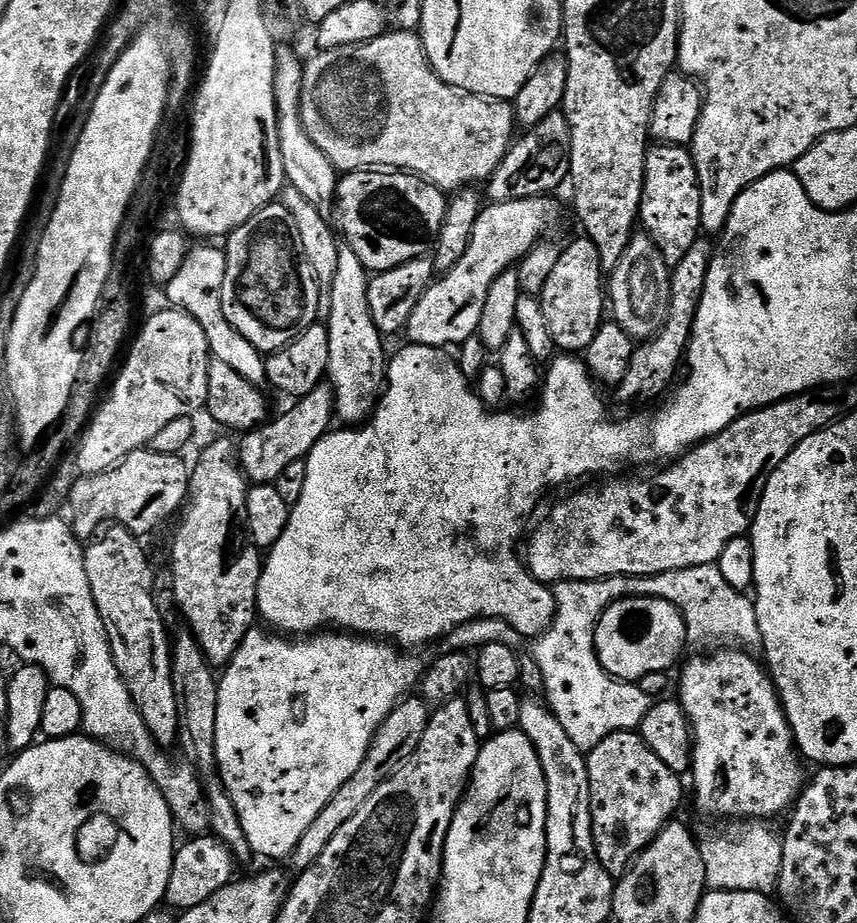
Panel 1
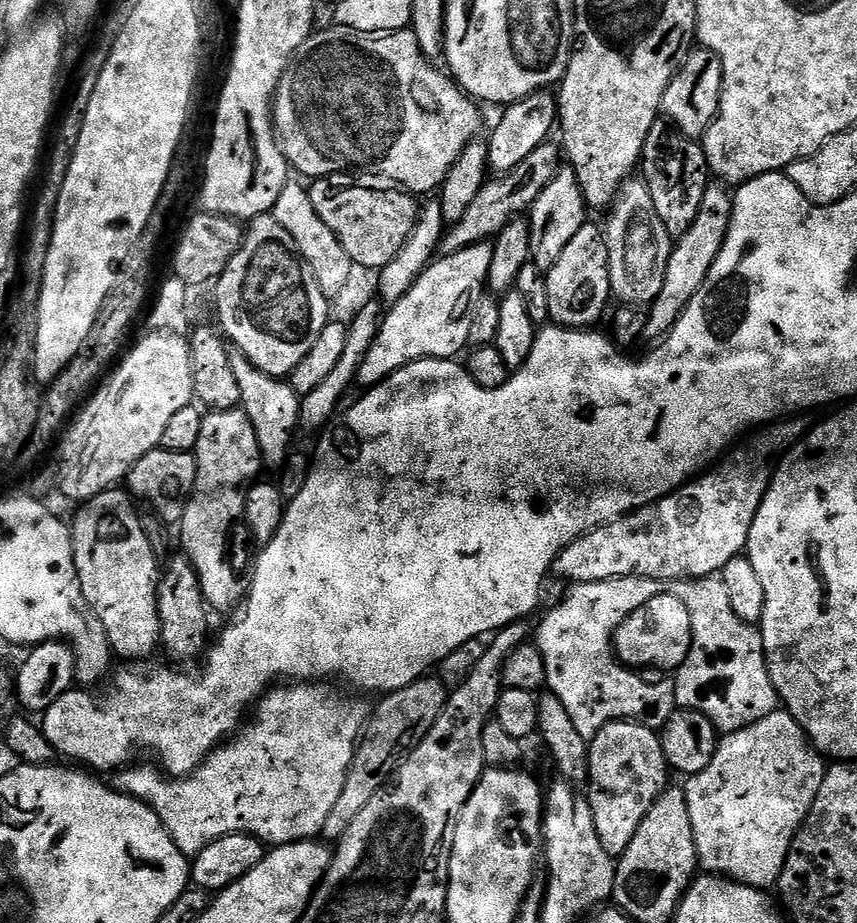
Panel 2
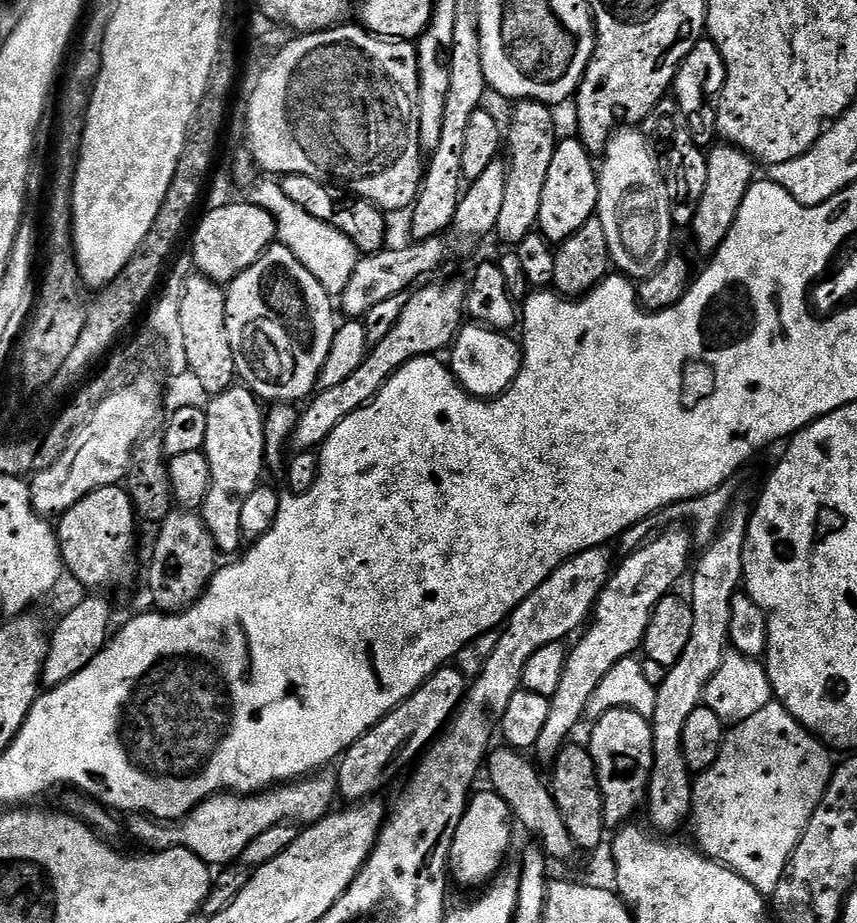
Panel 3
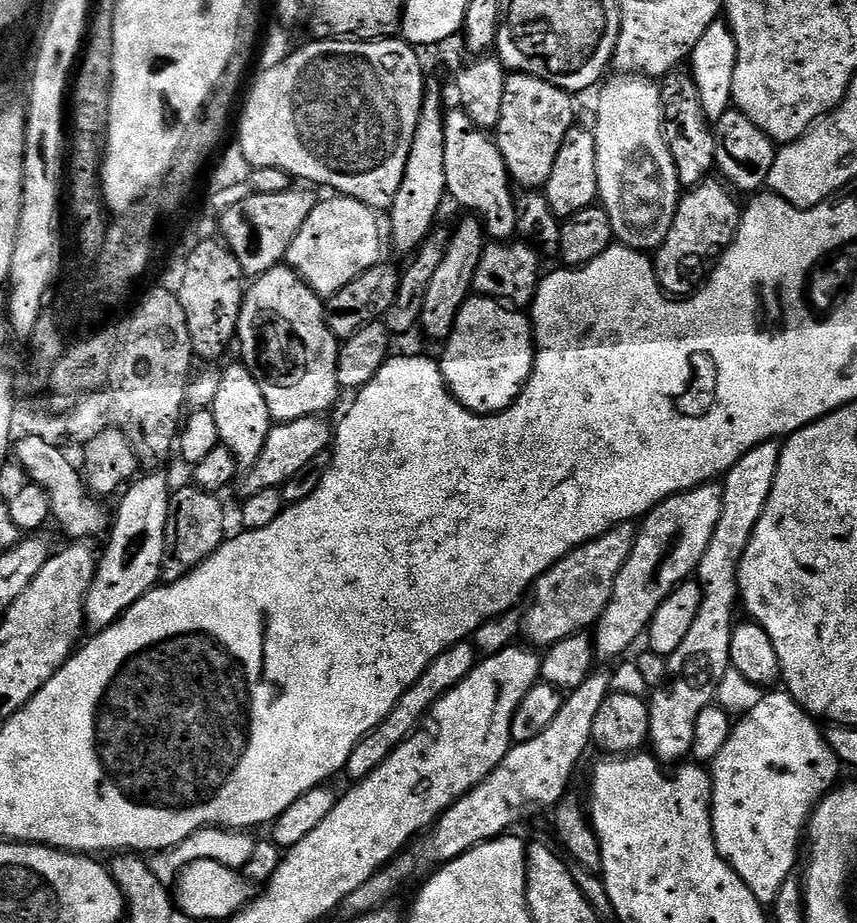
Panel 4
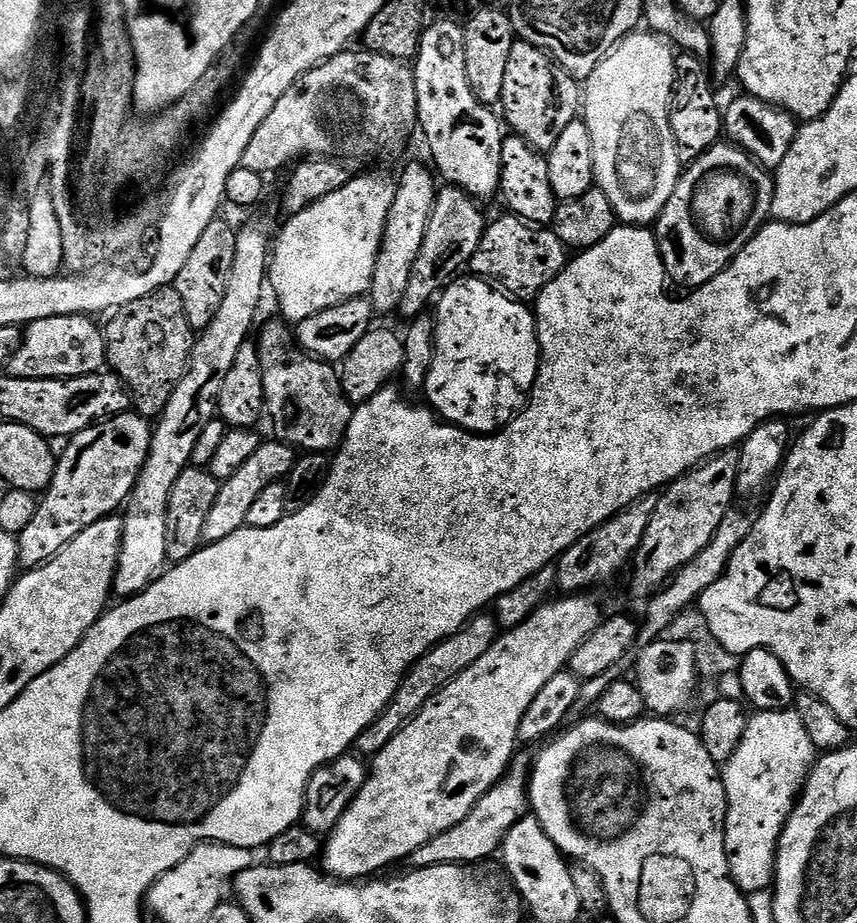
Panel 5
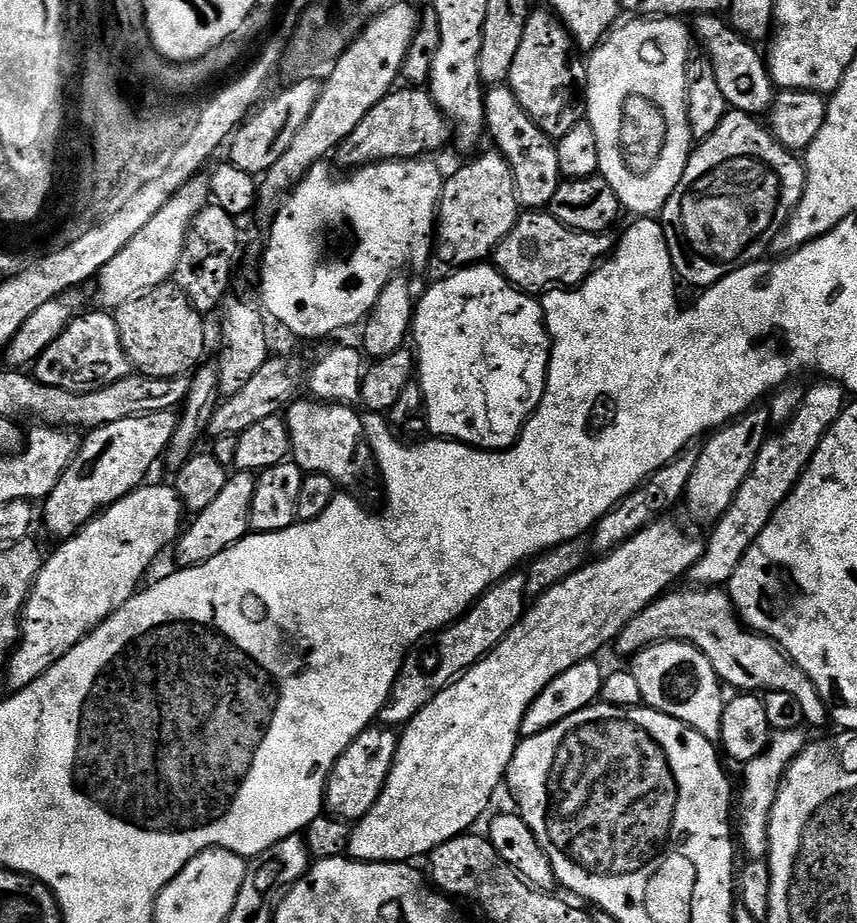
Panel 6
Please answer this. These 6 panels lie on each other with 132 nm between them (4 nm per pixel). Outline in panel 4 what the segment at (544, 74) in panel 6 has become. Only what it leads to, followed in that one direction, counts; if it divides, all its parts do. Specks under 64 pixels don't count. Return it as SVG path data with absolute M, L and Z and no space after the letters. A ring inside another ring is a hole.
M513 72L505 79L502 118L498 118L498 126L494 129L494 139L506 162L509 177L517 189L540 190L548 183L550 173L554 171L554 158L558 158L558 149L562 147L568 131L574 127L572 100L573 97L569 93L542 78Z

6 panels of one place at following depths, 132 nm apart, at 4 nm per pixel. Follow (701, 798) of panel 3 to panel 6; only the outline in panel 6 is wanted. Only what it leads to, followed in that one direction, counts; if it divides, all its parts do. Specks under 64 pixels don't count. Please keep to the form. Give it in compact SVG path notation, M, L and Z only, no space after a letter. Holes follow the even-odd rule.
M798 728L775 733L769 739L767 750L743 765L744 785L738 788L738 844L749 861L763 860L768 855L768 823L772 807L788 767L806 747L804 734Z

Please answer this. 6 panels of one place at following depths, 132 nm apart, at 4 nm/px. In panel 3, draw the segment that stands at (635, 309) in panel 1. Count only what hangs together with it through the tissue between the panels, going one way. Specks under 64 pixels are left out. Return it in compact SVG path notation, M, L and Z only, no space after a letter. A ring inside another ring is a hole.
M635 127L617 131L608 141L598 168L600 193L596 215L606 230L612 263L623 275L639 282L667 262L672 248L672 207L661 161L648 149L648 140Z

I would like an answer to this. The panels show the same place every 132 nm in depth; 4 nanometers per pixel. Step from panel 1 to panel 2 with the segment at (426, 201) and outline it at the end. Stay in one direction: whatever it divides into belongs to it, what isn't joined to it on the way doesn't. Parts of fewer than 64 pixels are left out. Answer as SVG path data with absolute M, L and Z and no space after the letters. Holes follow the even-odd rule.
M324 178L311 181L308 197L314 202L314 210L318 210L318 218L334 230L338 242L342 242L342 250L350 254L357 269L379 270L387 266L414 230L418 215L417 197L403 190L392 191L396 192L375 192L372 188L336 189Z

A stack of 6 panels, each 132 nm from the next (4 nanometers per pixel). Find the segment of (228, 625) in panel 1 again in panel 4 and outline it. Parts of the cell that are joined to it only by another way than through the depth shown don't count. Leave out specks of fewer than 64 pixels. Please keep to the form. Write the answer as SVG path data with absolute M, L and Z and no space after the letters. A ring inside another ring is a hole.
M235 363L220 372L218 394L214 394L210 410L214 414L214 422L218 425L221 445L228 449L237 465L250 466L256 461L258 454L262 454L262 446L266 446L266 438L274 426L274 421L254 374L250 374L244 363Z

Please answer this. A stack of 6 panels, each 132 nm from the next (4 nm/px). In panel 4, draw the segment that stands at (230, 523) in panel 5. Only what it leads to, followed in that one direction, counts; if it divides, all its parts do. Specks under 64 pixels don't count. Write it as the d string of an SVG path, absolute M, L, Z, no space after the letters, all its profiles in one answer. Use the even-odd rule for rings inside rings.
M323 415L307 416L273 426L266 438L266 446L262 446L262 454L258 454L256 461L247 469L248 477L244 480L245 493L253 496L262 490L283 489L284 483L294 478L294 474L298 474L298 470L302 470L306 462L311 462L312 459L318 458L318 454L329 451L334 440L334 428L324 420L327 419Z

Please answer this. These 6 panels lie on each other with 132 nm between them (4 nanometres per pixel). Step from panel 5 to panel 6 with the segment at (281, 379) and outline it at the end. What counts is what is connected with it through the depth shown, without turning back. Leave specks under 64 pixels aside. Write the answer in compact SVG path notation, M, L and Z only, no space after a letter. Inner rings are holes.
M297 398L292 401L291 404L288 405L286 409L286 419L288 422L288 437L290 438L290 442L292 443L292 455L291 459L299 466L300 471L307 474L309 472L313 472L314 474L326 474L326 478L330 478L337 486L344 490L356 490L352 488L356 488L360 483L363 482L364 479L367 478L368 475L373 475L374 472L374 464L371 459L368 460L356 460L356 451L359 450L360 444L362 448L362 437L364 434L363 422L361 420L361 413L357 411L355 407L342 404L342 403L325 403L321 402L315 398L307 398L308 400L303 400L303 398Z

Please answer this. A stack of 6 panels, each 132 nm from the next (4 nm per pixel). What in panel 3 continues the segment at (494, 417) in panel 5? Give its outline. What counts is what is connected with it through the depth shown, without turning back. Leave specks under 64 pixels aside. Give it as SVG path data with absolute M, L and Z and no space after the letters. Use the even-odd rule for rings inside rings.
M475 322L465 323L457 332L450 345L450 371L471 396L495 398L502 395L518 378L522 348L510 337L508 332L497 332L495 328L485 328Z

